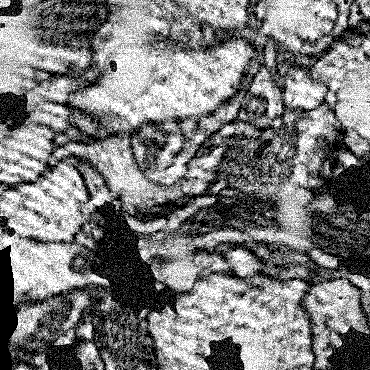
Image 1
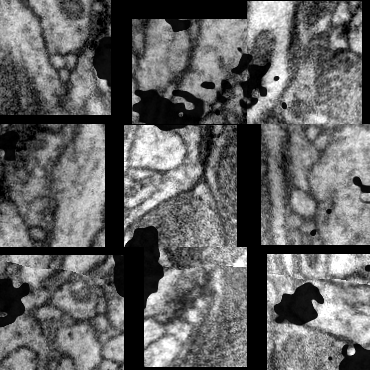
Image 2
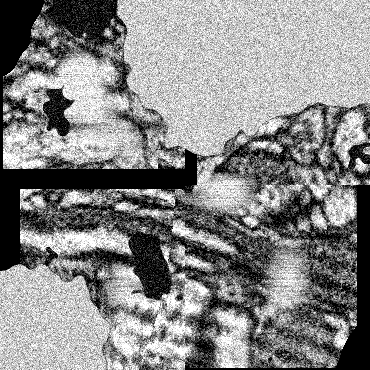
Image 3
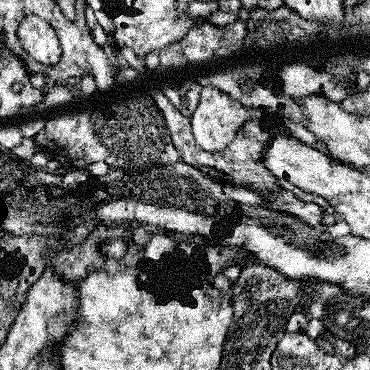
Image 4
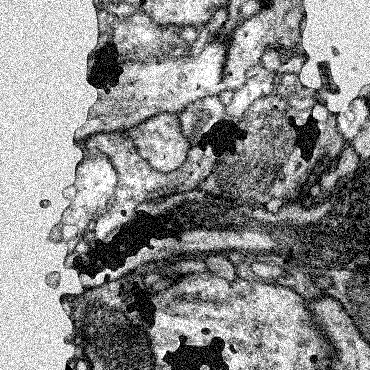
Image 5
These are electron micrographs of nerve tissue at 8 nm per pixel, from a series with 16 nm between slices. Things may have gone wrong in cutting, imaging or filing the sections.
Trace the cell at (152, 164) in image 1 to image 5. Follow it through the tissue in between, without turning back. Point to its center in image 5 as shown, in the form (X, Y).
(198, 121)

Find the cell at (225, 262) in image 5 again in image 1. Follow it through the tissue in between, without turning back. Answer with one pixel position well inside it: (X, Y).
(241, 259)

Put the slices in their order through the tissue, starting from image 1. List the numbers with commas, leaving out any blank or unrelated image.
1, 2, 4, 3, 5

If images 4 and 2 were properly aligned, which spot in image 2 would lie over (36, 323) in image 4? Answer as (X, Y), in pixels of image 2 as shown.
(327, 311)

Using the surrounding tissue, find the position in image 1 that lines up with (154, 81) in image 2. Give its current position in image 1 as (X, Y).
(40, 144)

